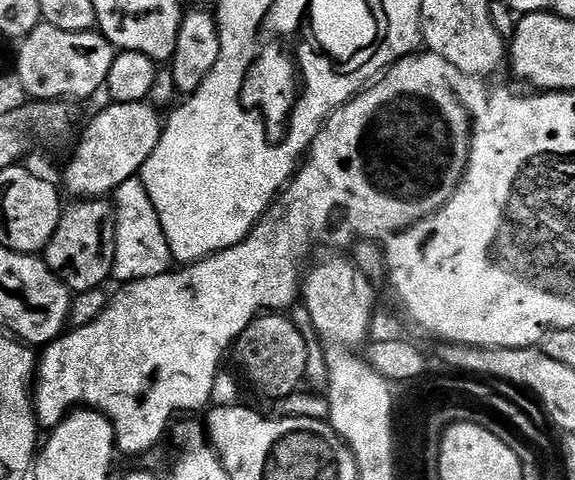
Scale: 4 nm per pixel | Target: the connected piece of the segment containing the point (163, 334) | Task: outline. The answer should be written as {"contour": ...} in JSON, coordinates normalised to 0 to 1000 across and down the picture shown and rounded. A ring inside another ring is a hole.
{"contour":[[[743,104],[725,106],[715,117],[703,117],[690,133],[673,144],[652,171],[640,177],[631,192],[623,194],[612,208],[602,210],[595,223],[586,225],[569,250],[563,265],[550,281],[543,306],[532,319],[532,331],[520,344],[518,356],[504,381],[492,394],[490,406],[475,423],[473,431],[454,450],[443,475],[431,494],[407,513],[384,525],[343,542],[339,550],[315,556],[289,571],[275,571],[268,579],[226,583],[214,594],[210,608],[195,608],[184,646],[141,683],[125,683],[111,698],[92,708],[68,735],[59,785],[59,815],[56,819],[56,856],[63,863],[64,885],[71,894],[89,896],[103,888],[117,871],[120,858],[137,850],[158,850],[162,858],[176,858],[195,881],[202,898],[205,942],[216,950],[250,950],[263,933],[278,925],[278,915],[292,900],[292,881],[311,858],[341,858],[346,850],[360,852],[369,842],[369,815],[376,785],[384,781],[383,756],[390,740],[398,740],[400,727],[410,708],[438,675],[440,667],[454,654],[487,654],[508,642],[517,631],[525,608],[525,569],[530,565],[529,540],[543,525],[548,508],[572,508],[577,521],[605,521],[621,504],[654,504],[673,496],[690,483],[704,483],[727,460],[755,448],[763,433],[776,429],[793,400],[814,354],[814,315],[821,310],[821,252],[816,227],[807,227],[803,210],[793,202],[786,185],[783,144],[776,127],[762,113]]]}

